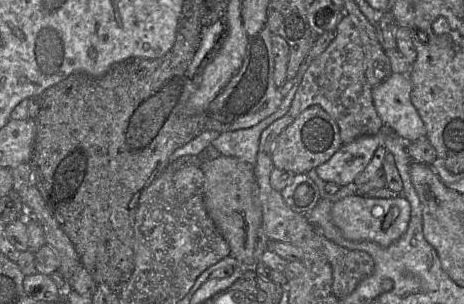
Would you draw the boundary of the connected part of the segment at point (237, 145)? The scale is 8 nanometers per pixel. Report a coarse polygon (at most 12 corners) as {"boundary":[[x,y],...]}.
{"boundary":[[299,84],[275,112],[250,128],[220,133],[211,145],[222,156],[254,166],[261,133],[289,110]]}

